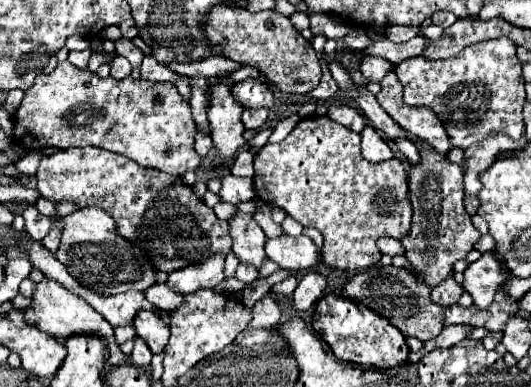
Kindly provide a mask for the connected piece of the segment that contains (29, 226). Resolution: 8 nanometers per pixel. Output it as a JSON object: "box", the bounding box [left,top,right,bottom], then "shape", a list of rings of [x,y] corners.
{"box":[24,205,52,241],"shape":[[[30,205],[24,211],[24,219],[26,219],[26,231],[28,235],[32,235],[32,239],[40,241],[48,235],[48,231],[52,229],[52,219],[48,219],[46,215],[42,215],[34,205]]]}

